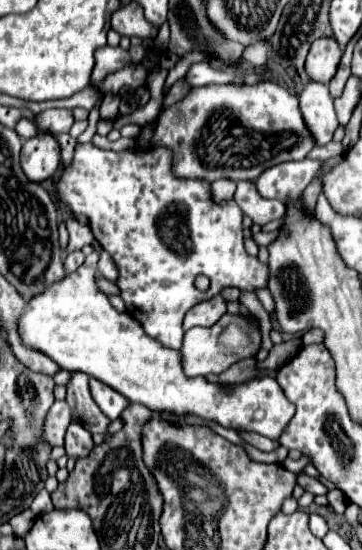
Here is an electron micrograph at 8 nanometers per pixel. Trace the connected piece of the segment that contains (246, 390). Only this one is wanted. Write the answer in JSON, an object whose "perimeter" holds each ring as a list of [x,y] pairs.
{"perimeter":[[[93,241],[93,253],[85,259],[85,263],[77,271],[65,275],[63,281],[53,283],[51,287],[47,287],[47,291],[37,293],[27,303],[27,309],[23,311],[23,315],[19,317],[19,323],[17,323],[21,343],[25,347],[31,347],[31,349],[47,355],[61,369],[71,371],[71,373],[75,373],[75,371],[87,373],[89,377],[95,377],[97,381],[119,391],[129,401],[147,405],[151,411],[175,413],[179,417],[183,417],[185,413],[193,413],[193,415],[199,415],[203,419],[217,421],[223,427],[241,429],[241,431],[255,431],[263,437],[277,441],[279,435],[283,433],[283,429],[287,427],[287,423],[295,415],[295,405],[289,403],[289,399],[285,397],[279,383],[273,377],[265,377],[259,381],[253,379],[249,383],[223,387],[223,385],[209,383],[205,377],[195,377],[195,379],[185,377],[183,367],[181,367],[181,353],[167,349],[167,347],[159,345],[155,339],[151,339],[149,335],[145,335],[139,321],[135,317],[131,317],[129,313],[119,313],[111,305],[109,297],[97,287],[95,273],[97,273],[99,251],[101,251],[101,245],[97,241]]]}

